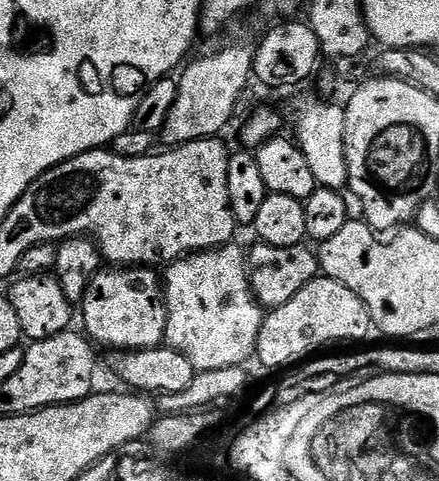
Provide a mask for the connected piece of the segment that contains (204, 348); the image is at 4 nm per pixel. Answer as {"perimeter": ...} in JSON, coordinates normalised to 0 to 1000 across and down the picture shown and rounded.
{"perimeter":[[[540,505],[424,530],[390,547],[374,568],[376,717],[428,740],[451,773],[551,761],[581,742],[601,644],[572,605],[560,528]]]}

